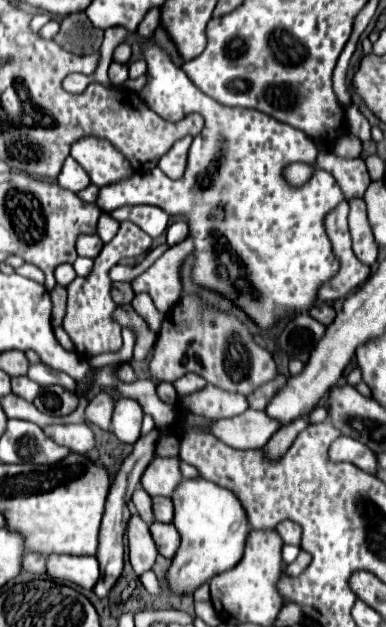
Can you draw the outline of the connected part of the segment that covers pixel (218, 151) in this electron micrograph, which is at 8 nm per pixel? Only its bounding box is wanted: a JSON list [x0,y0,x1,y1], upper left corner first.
[98,42,344,328]

